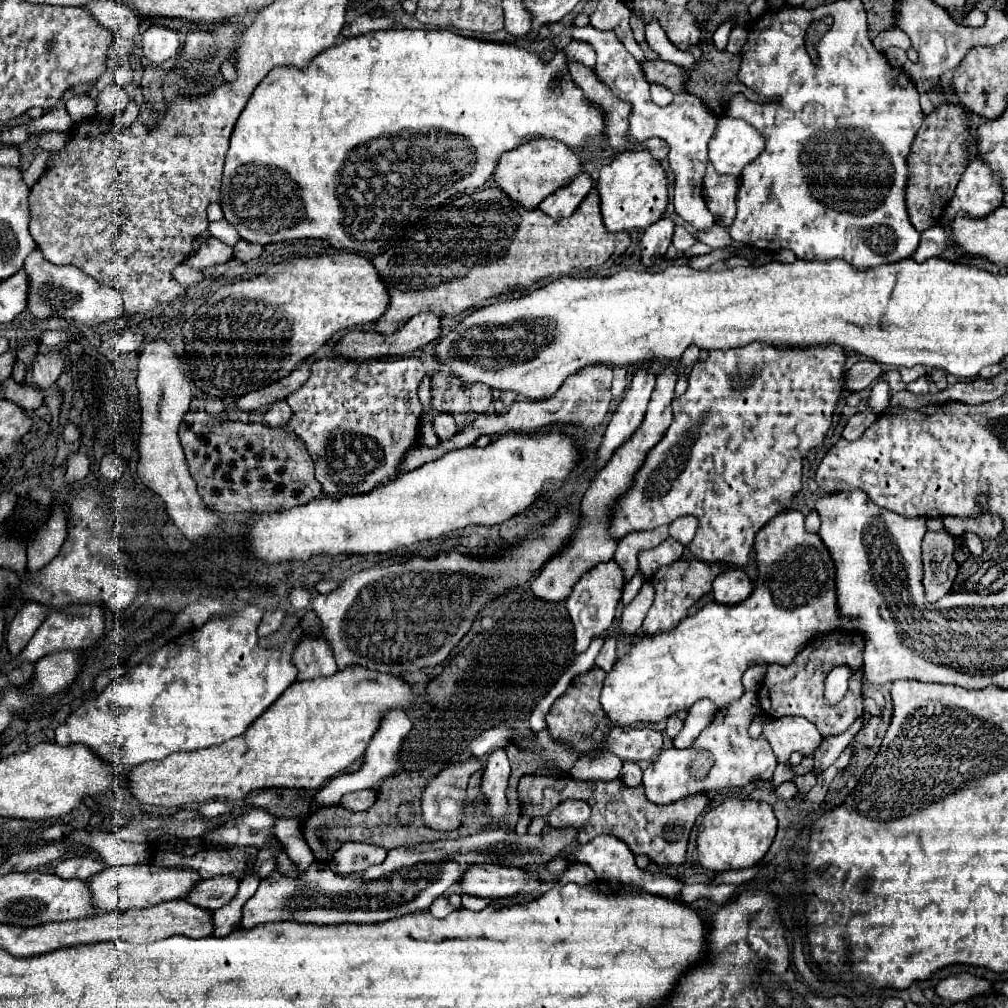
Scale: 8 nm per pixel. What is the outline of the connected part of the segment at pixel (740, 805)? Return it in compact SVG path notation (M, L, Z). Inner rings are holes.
M725 799L721 805L709 809L703 815L703 821L697 831L699 863L705 869L715 873L729 869L745 869L757 865L769 851L777 833L777 817L769 803L751 799Z

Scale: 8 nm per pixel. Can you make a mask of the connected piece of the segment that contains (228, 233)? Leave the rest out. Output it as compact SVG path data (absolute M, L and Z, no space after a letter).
M221 219L221 221L217 221L217 223L211 223L209 225L209 233L215 237L215 239L219 239L219 241L223 241L225 245L235 245L241 237L237 235L237 231L235 231L235 227L227 221L227 219Z

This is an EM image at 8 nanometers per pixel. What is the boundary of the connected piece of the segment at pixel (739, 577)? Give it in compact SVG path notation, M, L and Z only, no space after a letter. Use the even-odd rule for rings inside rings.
M729 569L723 571L713 581L713 595L717 603L741 603L749 597L753 589L751 579L743 569Z

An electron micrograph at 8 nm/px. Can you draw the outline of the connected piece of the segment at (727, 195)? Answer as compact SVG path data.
M707 165L707 175L703 181L703 197L709 211L721 221L723 227L729 227L735 217L737 189L739 189L737 177L719 175L711 165Z

